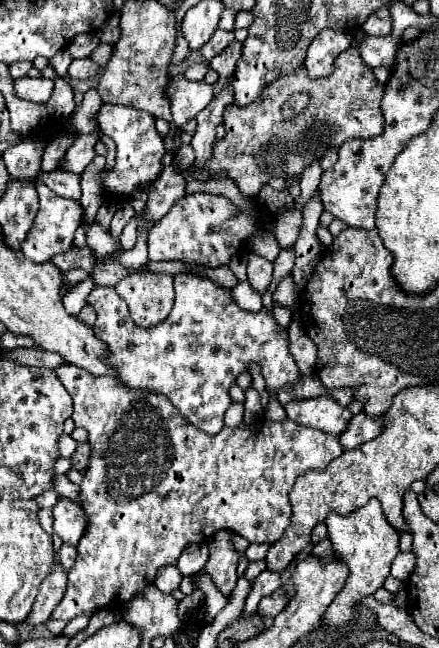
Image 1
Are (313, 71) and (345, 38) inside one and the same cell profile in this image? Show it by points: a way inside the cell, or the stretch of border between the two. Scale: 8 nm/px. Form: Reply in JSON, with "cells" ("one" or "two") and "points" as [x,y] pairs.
{"cells":"one","points":[[310,64]]}

